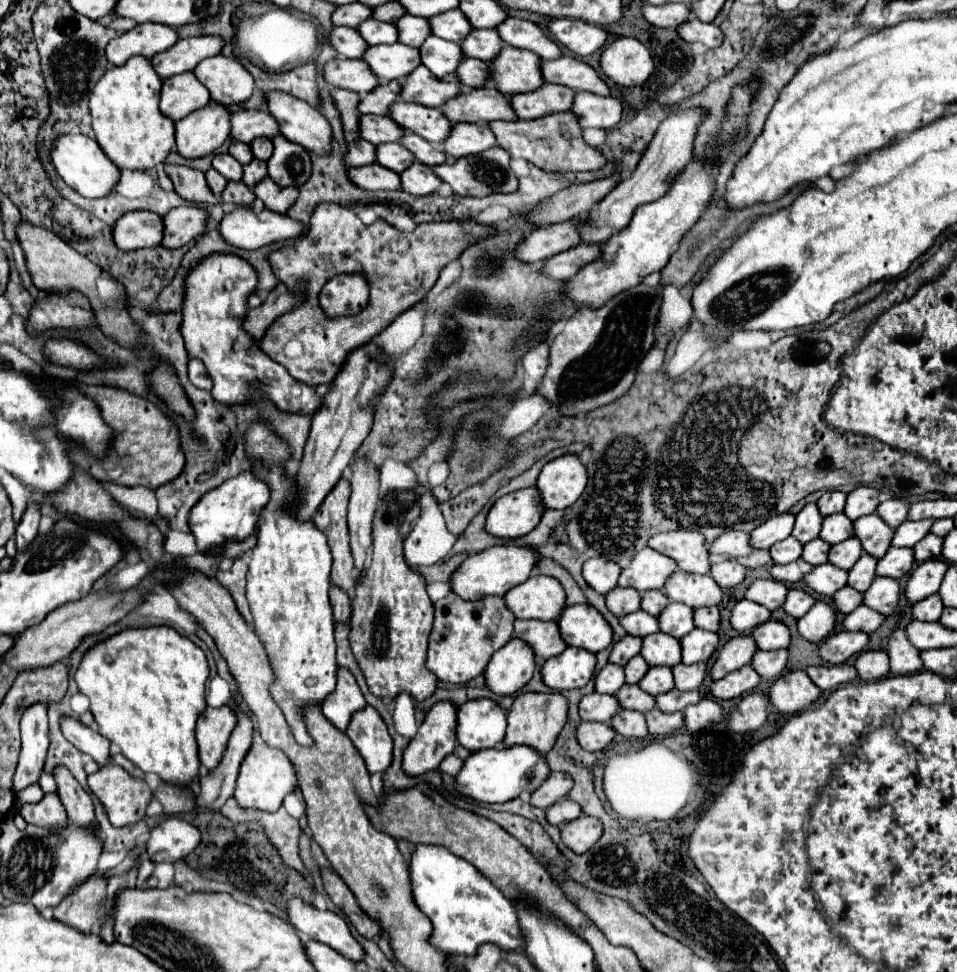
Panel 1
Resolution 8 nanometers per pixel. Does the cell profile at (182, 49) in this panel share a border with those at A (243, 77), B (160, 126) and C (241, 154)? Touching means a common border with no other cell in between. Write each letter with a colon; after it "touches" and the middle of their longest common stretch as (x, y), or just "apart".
A: touches (204, 59)
B: touches (155, 70)
C: apart

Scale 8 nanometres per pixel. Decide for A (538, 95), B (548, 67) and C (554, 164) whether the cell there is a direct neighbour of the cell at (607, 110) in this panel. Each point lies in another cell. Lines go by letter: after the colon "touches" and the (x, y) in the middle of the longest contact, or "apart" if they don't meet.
A: touches (572, 101)
B: touches (592, 93)
C: touches (577, 117)

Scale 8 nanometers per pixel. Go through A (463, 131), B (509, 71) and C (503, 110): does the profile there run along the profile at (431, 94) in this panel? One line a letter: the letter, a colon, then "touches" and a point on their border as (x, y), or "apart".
A: apart
B: apart
C: touches (450, 99)

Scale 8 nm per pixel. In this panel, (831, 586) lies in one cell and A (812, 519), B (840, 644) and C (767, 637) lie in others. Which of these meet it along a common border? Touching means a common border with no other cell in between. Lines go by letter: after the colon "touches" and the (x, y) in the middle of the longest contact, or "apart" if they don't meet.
A: apart
B: apart
C: apart

